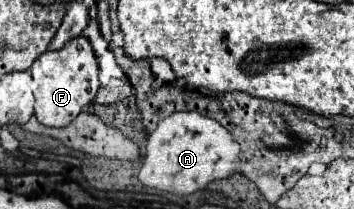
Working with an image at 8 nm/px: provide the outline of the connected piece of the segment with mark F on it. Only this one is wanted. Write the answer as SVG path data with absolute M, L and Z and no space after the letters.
M76 37L70 45L64 45L58 51L42 53L28 73L34 79L34 113L42 125L64 127L68 125L84 107L94 103L98 93L98 61L92 51L92 45L86 37Z

